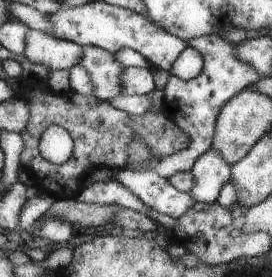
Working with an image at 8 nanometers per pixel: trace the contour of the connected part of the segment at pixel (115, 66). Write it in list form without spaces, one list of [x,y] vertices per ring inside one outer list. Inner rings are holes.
[[[83,46],[78,67],[84,68],[90,76],[98,100],[112,102],[116,95],[122,95],[123,67],[114,55],[94,46]]]

